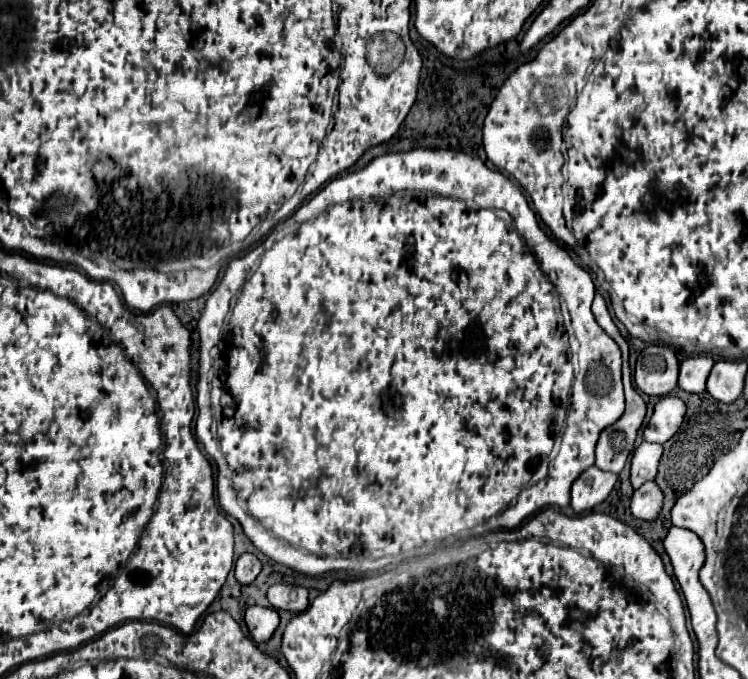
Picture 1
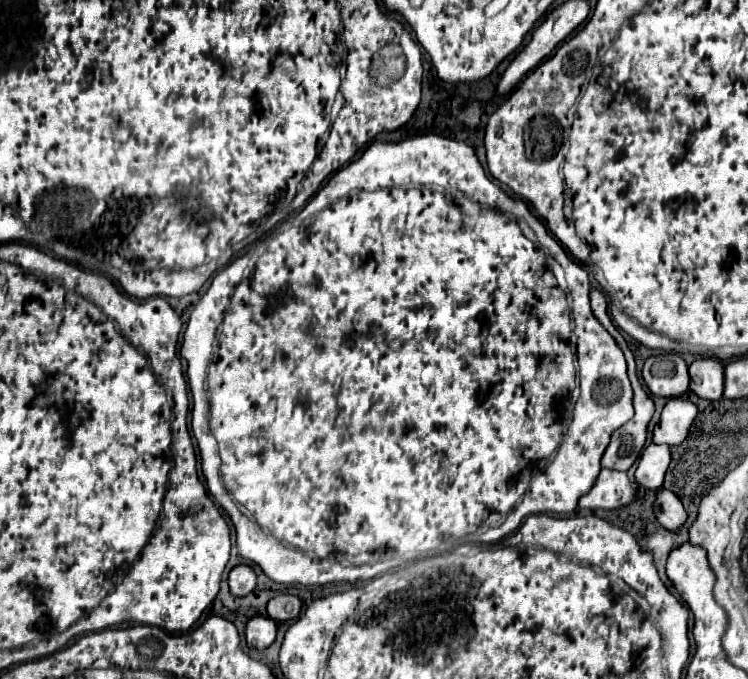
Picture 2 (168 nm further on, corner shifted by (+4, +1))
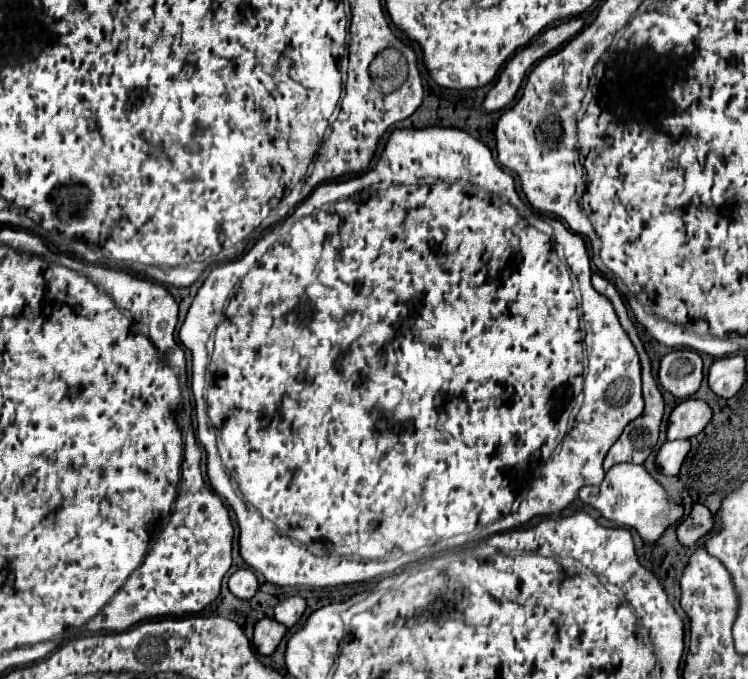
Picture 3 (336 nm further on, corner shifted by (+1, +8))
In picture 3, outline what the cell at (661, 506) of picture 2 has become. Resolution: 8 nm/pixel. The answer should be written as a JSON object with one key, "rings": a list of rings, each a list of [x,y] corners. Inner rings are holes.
{"rings":[[[693,505],[689,517],[679,523],[677,537],[679,537],[681,545],[691,547],[711,531],[713,531],[713,515],[711,515],[711,511],[707,507],[703,507],[703,505]]]}

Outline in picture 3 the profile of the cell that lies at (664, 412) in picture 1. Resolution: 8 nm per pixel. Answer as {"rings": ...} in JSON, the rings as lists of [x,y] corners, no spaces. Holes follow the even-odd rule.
{"rings":[[[685,399],[679,403],[671,417],[669,417],[669,427],[667,427],[667,439],[689,439],[699,435],[707,423],[711,421],[713,411],[711,407],[701,401],[701,399]]]}

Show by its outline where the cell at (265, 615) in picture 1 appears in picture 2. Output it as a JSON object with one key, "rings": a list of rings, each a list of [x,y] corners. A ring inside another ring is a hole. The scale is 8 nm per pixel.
{"rings":[[[252,616],[246,624],[246,644],[254,650],[268,648],[276,638],[276,622],[266,616]]]}

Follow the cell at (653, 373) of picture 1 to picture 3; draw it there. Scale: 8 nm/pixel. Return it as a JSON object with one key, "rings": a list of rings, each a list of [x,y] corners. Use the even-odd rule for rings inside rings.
{"rings":[[[673,351],[661,359],[659,383],[671,395],[687,399],[701,387],[703,381],[703,361],[695,351]]]}

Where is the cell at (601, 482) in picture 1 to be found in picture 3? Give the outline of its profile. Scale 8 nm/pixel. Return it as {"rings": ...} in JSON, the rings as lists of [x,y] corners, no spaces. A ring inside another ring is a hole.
{"rings":[[[621,463],[619,467],[613,467],[601,487],[581,487],[579,499],[591,507],[595,507],[605,519],[615,521],[619,519],[617,525],[633,527],[639,531],[641,539],[645,545],[653,545],[659,541],[659,537],[667,531],[669,525],[675,525],[683,519],[683,505],[675,503],[667,491],[661,487],[661,483],[651,477],[651,473],[643,465],[633,465],[633,463]]]}

